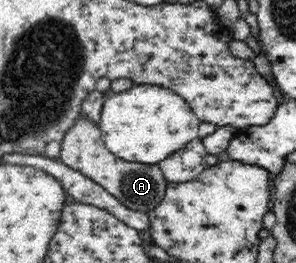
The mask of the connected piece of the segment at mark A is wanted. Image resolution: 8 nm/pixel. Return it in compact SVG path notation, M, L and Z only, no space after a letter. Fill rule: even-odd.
M81 115L74 122L73 128L65 134L59 157L66 166L102 185L102 188L120 200L126 208L148 213L154 210L164 198L168 181L159 165L126 162L116 157L106 148L99 125Z

